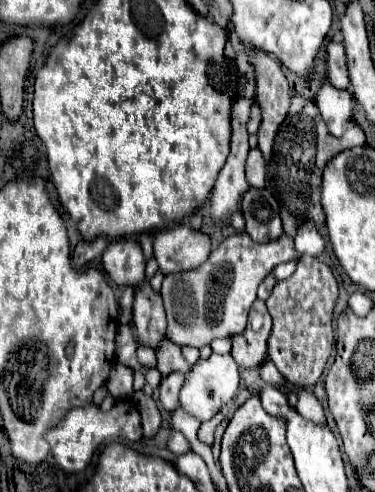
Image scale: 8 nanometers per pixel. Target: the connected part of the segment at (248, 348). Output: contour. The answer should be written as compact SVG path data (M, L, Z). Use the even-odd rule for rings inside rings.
M255 301L249 311L247 329L243 335L231 337L231 355L245 369L259 367L267 359L267 341L271 335L271 315L263 301Z

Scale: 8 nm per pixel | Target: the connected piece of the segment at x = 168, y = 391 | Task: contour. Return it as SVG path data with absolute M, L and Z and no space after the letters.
M173 371L169 377L165 377L159 385L159 401L165 411L173 413L175 409L181 407L179 403L179 391L185 383L185 375L181 371Z

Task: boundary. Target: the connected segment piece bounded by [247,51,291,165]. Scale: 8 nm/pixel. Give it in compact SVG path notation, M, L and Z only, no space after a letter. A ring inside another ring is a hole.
M247 51L255 75L257 75L257 101L261 103L261 113L263 121L259 127L259 151L265 157L265 163L271 163L273 155L273 141L275 135L285 121L291 105L291 95L289 95L289 83L285 79L283 69L271 55L263 55L263 51Z

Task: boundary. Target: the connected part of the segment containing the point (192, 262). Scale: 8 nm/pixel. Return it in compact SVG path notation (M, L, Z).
M179 223L159 231L153 247L159 271L171 275L199 267L211 251L211 241L205 233L197 233L189 225Z

